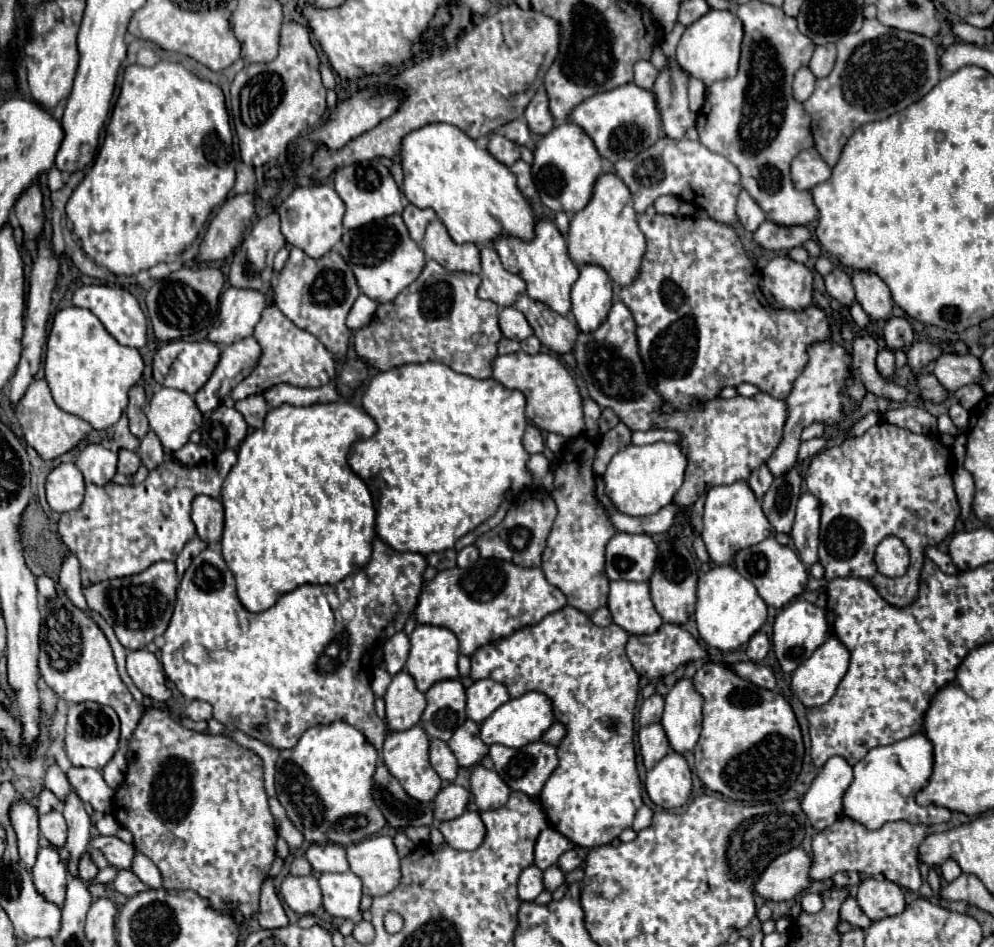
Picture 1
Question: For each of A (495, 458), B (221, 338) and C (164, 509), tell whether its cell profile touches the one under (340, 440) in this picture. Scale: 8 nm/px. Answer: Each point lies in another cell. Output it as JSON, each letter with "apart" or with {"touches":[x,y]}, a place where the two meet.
{"A":{"touches":[360,476]},"B":"apart","C":{"touches":[227,474]}}

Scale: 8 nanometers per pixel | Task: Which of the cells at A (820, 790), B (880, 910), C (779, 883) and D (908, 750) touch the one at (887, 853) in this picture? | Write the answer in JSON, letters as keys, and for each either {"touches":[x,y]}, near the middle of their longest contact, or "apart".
{"A":{"touches":[830,824]},"B":{"touches":[887,880]},"C":{"touches":[810,869]},"D":{"touches":[883,823]}}

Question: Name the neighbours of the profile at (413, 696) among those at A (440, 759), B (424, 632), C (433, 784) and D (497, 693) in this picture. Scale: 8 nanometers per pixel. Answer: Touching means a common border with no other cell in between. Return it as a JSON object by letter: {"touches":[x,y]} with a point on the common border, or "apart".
{"A":"apart","B":{"touches":[414,680]},"C":{"touches":[403,730]},"D":"apart"}

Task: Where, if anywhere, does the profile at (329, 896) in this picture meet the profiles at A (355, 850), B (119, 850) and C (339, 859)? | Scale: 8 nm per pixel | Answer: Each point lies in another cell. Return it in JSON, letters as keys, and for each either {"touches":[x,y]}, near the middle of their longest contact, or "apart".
{"A":{"touches":[359,878]},"B":"apart","C":{"touches":[333,871]}}

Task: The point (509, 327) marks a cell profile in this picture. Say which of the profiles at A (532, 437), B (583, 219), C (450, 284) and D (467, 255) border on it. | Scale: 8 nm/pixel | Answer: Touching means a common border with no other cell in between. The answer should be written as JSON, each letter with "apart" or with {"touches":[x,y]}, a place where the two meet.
{"A":"apart","B":"apart","C":{"touches":[498,323]},"D":"apart"}

